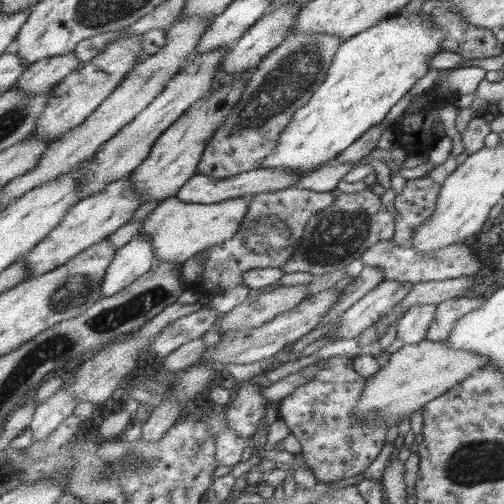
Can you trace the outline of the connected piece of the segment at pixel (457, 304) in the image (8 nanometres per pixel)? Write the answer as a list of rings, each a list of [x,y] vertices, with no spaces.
[[[466,295],[437,304],[436,316],[426,331],[426,339],[432,342],[446,341],[456,323],[465,315],[481,306],[485,295]]]

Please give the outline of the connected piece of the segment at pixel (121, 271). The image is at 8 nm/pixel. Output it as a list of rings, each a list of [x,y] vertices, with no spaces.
[[[144,236],[132,238],[128,244],[115,250],[114,259],[108,265],[100,287],[103,296],[112,296],[126,286],[132,285],[136,278],[151,270],[155,261],[150,242]]]

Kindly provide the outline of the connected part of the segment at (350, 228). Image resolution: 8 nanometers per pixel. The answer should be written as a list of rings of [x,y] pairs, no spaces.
[[[334,189],[331,191],[336,199],[334,206],[318,210],[310,216],[302,238],[294,250],[294,256],[289,258],[280,271],[284,273],[306,272],[314,276],[329,274],[334,270],[346,267],[354,260],[359,260],[364,251],[372,248],[380,241],[394,238],[395,218],[388,214],[382,205],[381,197],[374,191],[365,189],[355,193],[344,193]]]

